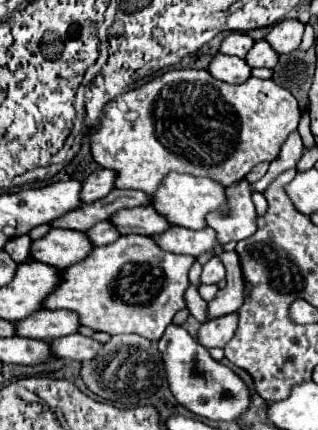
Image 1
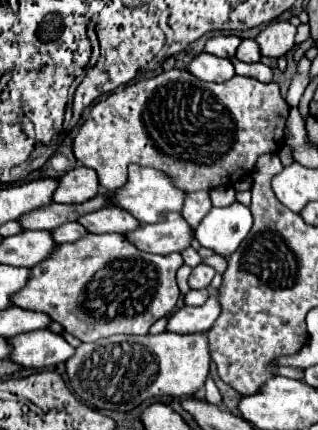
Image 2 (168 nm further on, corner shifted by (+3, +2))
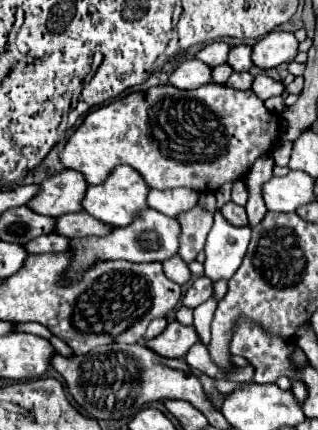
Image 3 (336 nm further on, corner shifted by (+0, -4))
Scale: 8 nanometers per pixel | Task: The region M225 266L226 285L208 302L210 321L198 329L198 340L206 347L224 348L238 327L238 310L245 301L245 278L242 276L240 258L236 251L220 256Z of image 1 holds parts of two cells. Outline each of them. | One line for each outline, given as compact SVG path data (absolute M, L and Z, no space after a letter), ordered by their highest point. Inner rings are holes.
M236 251L223 252L220 256L225 266L226 285L217 291L211 302L208 302L210 319L238 312L245 301L245 278L242 276L240 258Z
M238 312L221 316L221 318L210 319L207 323L202 323L198 329L198 340L206 347L224 348L225 344L233 338L238 327Z

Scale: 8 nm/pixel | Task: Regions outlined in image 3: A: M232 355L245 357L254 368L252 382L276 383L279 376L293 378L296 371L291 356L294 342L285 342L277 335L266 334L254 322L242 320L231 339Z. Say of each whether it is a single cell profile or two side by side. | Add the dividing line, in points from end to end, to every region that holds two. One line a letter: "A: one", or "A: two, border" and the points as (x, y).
A: one

